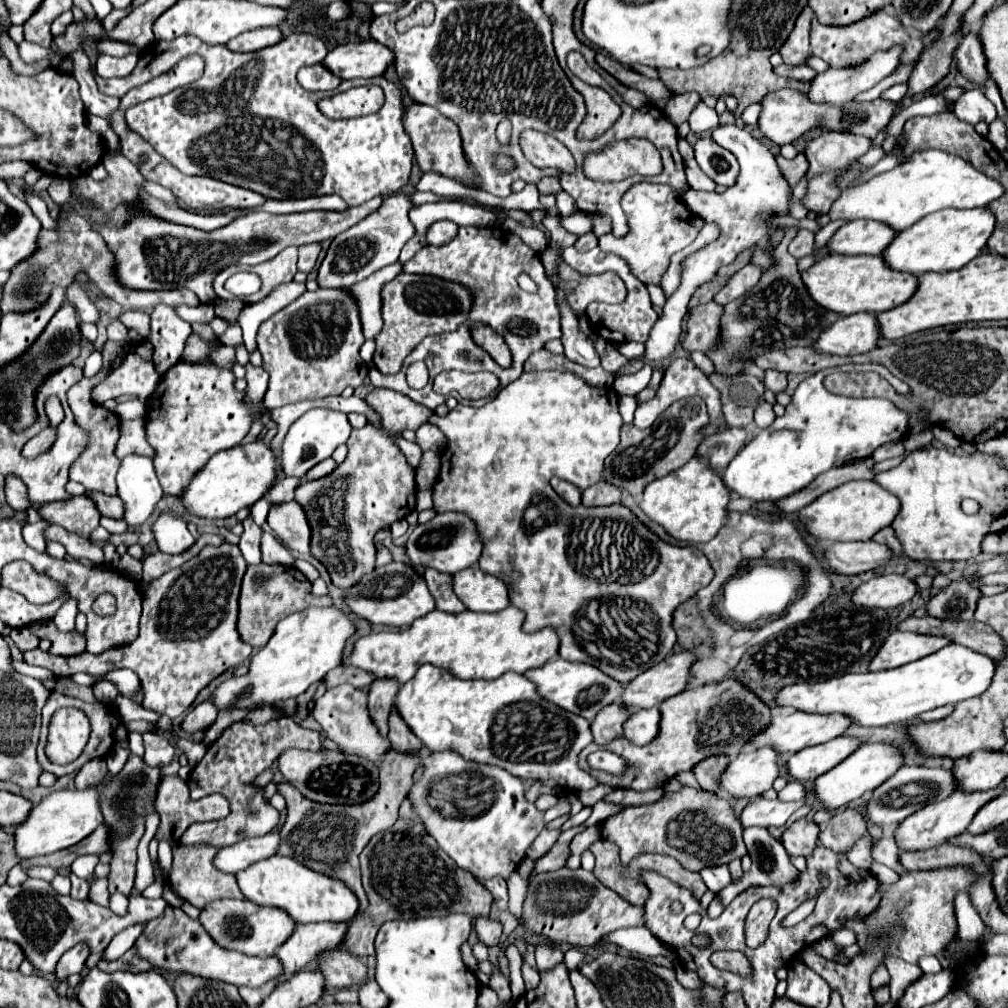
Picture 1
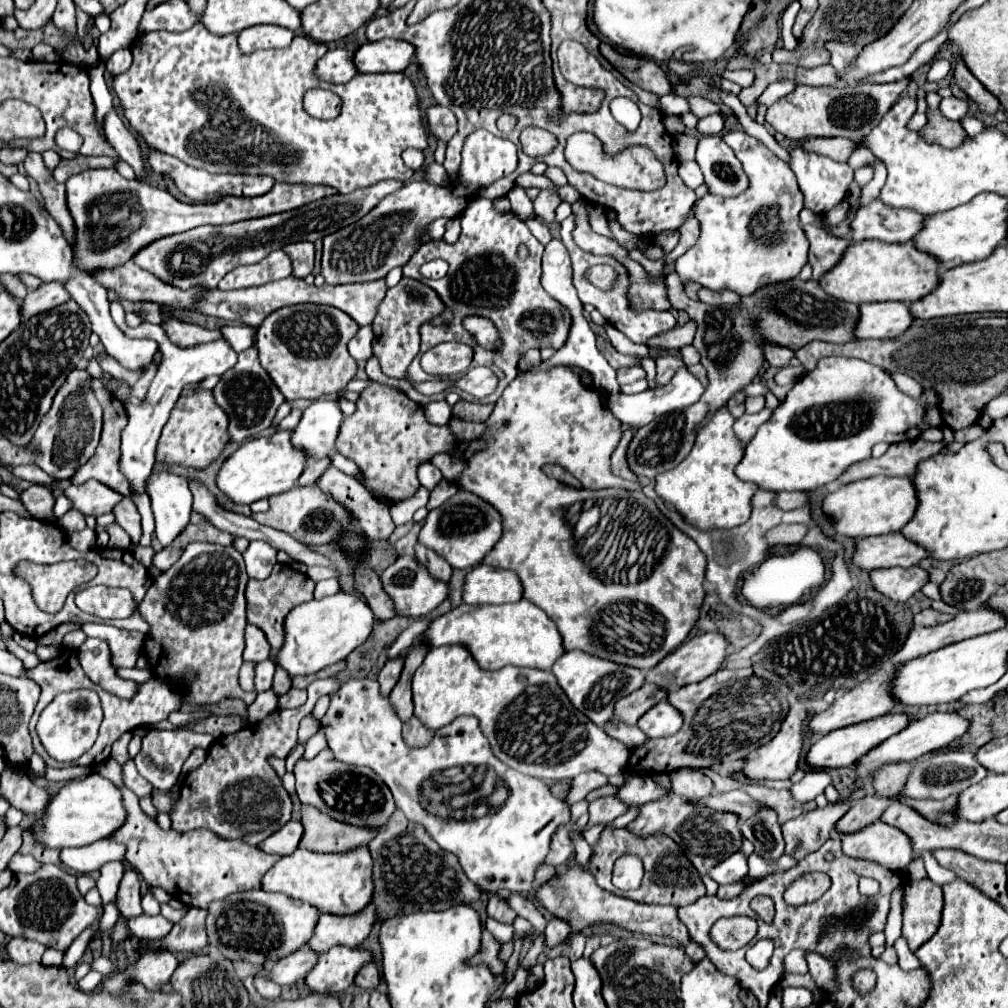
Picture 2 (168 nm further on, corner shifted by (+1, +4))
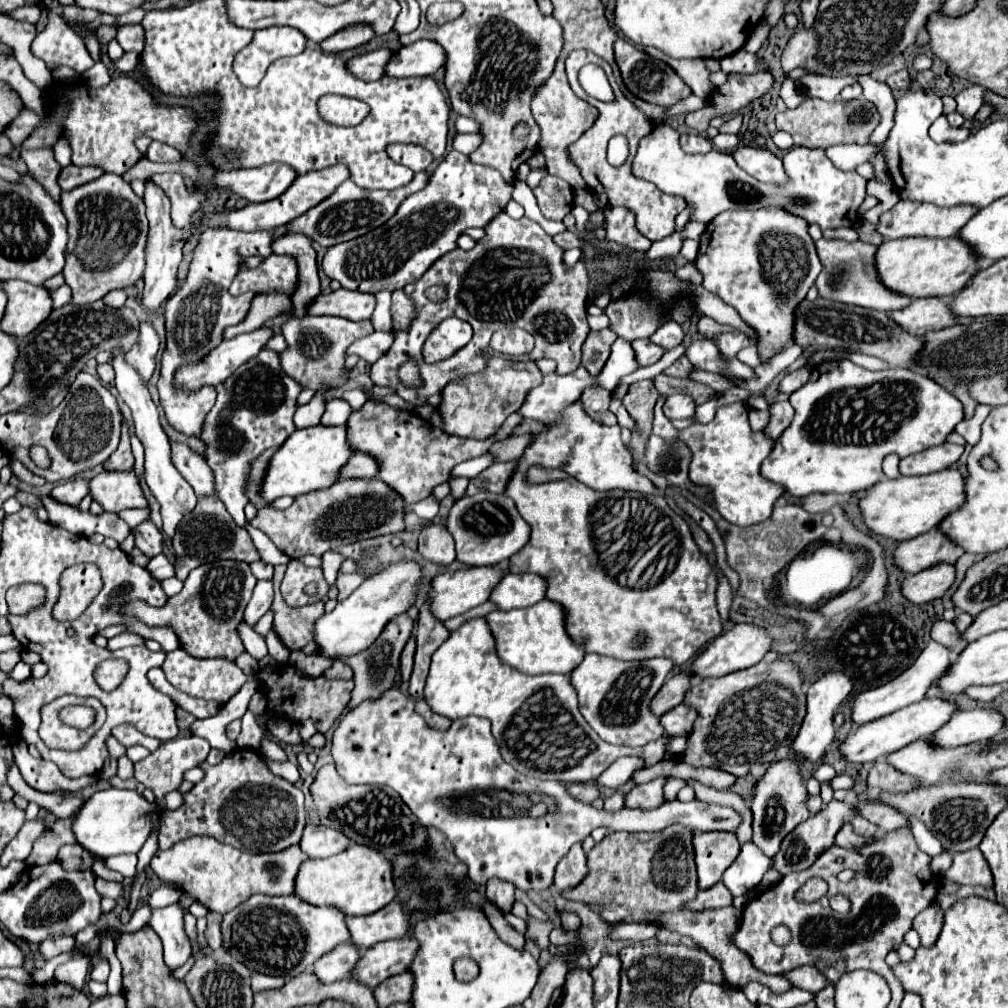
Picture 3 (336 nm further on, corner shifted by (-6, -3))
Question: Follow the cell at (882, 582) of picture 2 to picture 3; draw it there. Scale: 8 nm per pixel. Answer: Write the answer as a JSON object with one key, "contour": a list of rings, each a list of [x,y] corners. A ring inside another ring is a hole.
{"contour":[[[937,564],[933,568],[921,570],[915,576],[909,576],[907,582],[903,582],[903,594],[907,594],[909,602],[925,604],[943,598],[943,594],[949,590],[953,582],[955,582],[955,566]]]}

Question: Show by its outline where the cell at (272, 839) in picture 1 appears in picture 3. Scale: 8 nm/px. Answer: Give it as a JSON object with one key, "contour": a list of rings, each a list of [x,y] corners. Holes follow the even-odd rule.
{"contour":[[[307,824],[301,838],[301,846],[303,852],[311,858],[327,858],[347,850],[349,838],[343,832],[323,824]]]}

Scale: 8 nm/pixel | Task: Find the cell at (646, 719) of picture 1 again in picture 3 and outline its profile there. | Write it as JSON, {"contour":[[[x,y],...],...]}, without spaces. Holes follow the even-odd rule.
{"contour":[[[681,704],[671,708],[669,712],[665,712],[661,716],[661,726],[665,728],[665,732],[675,734],[675,736],[689,736],[693,722],[697,718],[697,710],[693,706]]]}

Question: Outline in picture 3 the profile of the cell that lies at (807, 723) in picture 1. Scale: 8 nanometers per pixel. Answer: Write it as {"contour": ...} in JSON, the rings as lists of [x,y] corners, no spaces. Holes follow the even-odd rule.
{"contour":[[[931,640],[931,642],[925,646],[925,650],[921,652],[921,656],[915,660],[915,664],[913,664],[909,670],[905,670],[905,674],[901,674],[901,676],[895,678],[893,682],[887,682],[887,684],[875,688],[875,690],[867,690],[867,692],[859,694],[859,696],[855,698],[851,718],[853,718],[857,724],[867,724],[867,722],[871,722],[871,720],[875,720],[875,718],[883,718],[883,716],[887,716],[887,714],[891,714],[891,712],[895,712],[895,710],[901,710],[901,708],[905,708],[905,706],[909,706],[909,704],[915,704],[915,702],[923,700],[923,698],[925,698],[925,692],[927,692],[943,674],[947,674],[949,664],[951,664],[951,660],[949,660],[949,650],[947,650],[943,644]]]}

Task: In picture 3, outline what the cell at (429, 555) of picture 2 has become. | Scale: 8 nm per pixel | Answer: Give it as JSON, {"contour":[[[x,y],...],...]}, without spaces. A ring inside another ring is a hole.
{"contour":[[[427,524],[419,534],[419,554],[435,564],[451,564],[455,560],[453,536],[441,524]]]}

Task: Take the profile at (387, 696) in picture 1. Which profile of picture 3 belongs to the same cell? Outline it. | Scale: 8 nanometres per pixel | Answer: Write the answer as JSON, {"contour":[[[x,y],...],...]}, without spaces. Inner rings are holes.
{"contour":[[[415,636],[409,638],[409,642],[405,644],[405,650],[401,654],[401,676],[407,682],[413,670],[413,656],[415,656]]]}

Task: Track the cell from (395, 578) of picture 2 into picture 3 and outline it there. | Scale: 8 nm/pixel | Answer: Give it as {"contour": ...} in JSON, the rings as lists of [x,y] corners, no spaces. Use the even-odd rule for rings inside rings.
{"contour":[[[475,566],[475,568],[461,568],[457,572],[439,574],[431,584],[431,594],[429,594],[431,610],[435,610],[435,616],[443,620],[465,614],[471,608],[487,602],[495,586],[501,582],[501,578],[503,578],[503,572],[497,566]]]}

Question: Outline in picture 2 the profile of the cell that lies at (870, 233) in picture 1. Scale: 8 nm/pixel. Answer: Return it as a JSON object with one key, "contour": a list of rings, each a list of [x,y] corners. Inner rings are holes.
{"contour":[[[876,199],[868,207],[856,211],[854,221],[850,223],[850,239],[852,243],[864,239],[878,239],[884,243],[906,243],[920,231],[922,219],[924,217],[916,215],[916,211],[888,207],[880,203],[880,199]]]}

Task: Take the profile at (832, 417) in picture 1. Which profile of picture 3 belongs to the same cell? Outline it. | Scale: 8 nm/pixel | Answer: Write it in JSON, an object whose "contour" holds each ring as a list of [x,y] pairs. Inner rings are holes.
{"contour":[[[831,360],[815,366],[807,384],[803,384],[789,398],[795,408],[791,426],[775,440],[775,448],[761,466],[761,474],[787,488],[793,496],[807,496],[813,492],[861,492],[885,480],[881,470],[883,458],[897,454],[907,458],[931,446],[939,446],[963,420],[963,404],[939,386],[929,376],[911,372],[907,368],[895,370],[867,370],[849,360]]]}

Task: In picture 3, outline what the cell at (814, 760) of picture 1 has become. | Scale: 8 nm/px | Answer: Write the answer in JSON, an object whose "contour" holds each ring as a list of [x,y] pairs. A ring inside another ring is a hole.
{"contour":[[[923,698],[921,702],[909,704],[893,714],[887,714],[885,718],[877,718],[875,722],[867,722],[863,726],[859,726],[853,734],[847,736],[847,740],[841,744],[841,754],[849,760],[849,762],[875,762],[877,758],[883,758],[919,738],[931,736],[933,732],[937,732],[941,726],[945,726],[951,716],[959,710],[957,704],[949,702],[949,700],[941,700],[941,698]]]}

